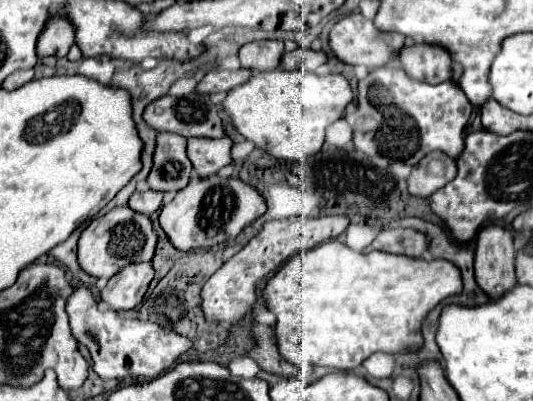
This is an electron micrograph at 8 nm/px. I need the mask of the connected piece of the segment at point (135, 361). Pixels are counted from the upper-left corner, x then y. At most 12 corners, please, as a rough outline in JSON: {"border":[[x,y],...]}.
{"border":[[67,297],[73,337],[103,381],[151,381],[191,339]]}

